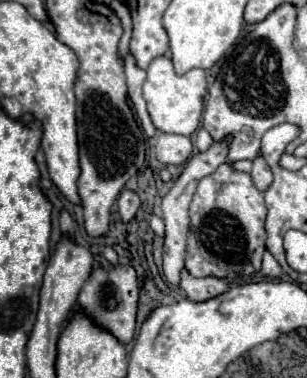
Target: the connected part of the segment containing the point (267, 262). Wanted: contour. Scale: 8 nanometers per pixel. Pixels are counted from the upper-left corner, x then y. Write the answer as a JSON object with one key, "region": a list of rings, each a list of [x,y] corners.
{"region":[[[265,252],[265,256],[263,256],[263,268],[261,268],[261,272],[265,276],[269,276],[269,278],[279,278],[281,276],[281,266],[277,264],[277,260],[269,252]]]}

